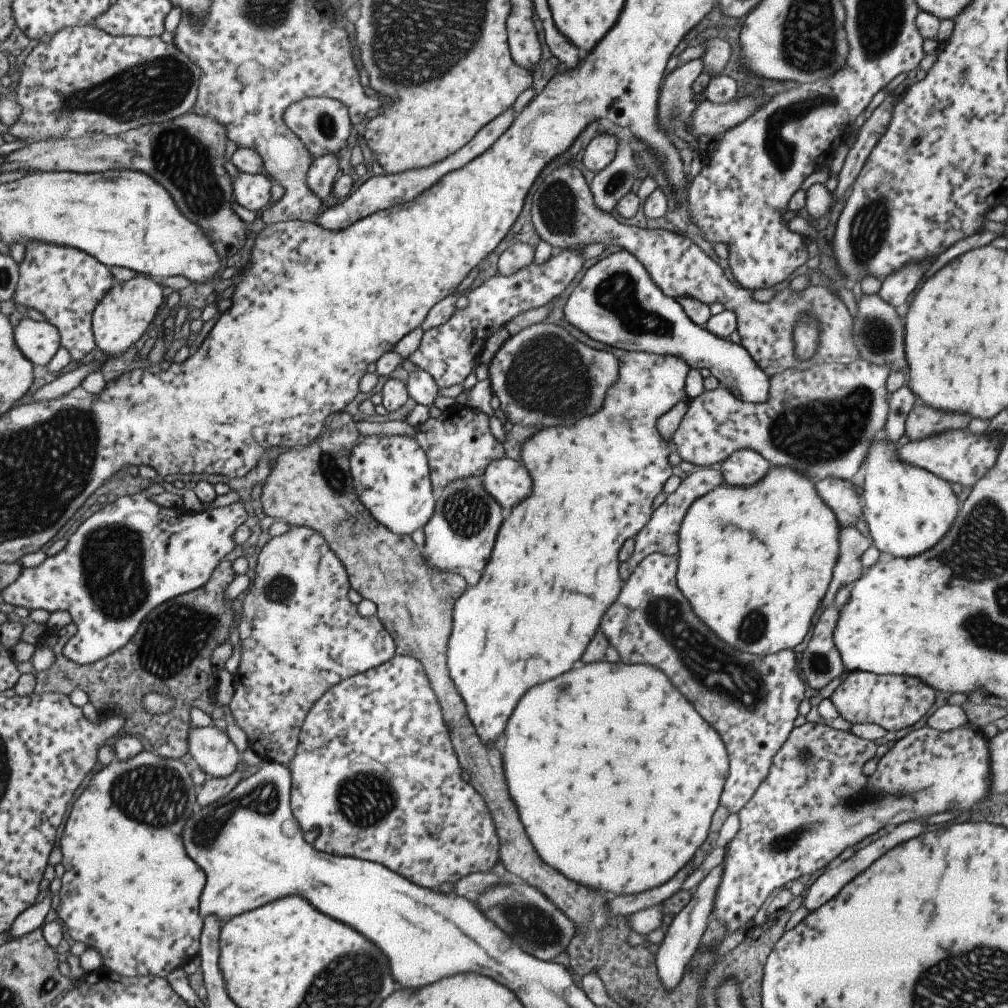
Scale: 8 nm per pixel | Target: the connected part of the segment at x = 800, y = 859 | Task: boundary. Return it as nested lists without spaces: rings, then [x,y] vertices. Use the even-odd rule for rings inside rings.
[[[805,721],[804,724],[798,727],[793,727],[785,742],[778,748],[775,756],[772,758],[771,766],[765,778],[761,781],[761,784],[755,789],[752,797],[747,801],[747,804],[740,808],[737,812],[739,827],[732,838],[732,840],[724,848],[724,857],[721,862],[722,875],[720,885],[718,886],[716,897],[714,898],[714,907],[712,908],[713,918],[717,917],[723,920],[727,931],[725,934],[733,932],[736,928],[739,928],[742,924],[749,923],[754,914],[759,910],[759,907],[765,898],[769,896],[769,892],[773,892],[775,888],[781,888],[787,883],[791,883],[792,880],[799,880],[803,875],[809,876],[821,868],[826,868],[836,862],[836,857],[843,852],[844,848],[851,848],[855,846],[857,842],[863,840],[865,836],[871,836],[875,834],[877,830],[885,828],[885,826],[897,826],[898,824],[919,820],[919,818],[925,819],[933,814],[948,810],[967,810],[973,805],[977,805],[977,802],[981,802],[983,798],[989,798],[988,792],[990,791],[990,782],[992,781],[992,775],[989,774],[988,765],[988,745],[987,739],[983,739],[980,735],[980,730],[963,726],[950,731],[933,730],[925,725],[922,728],[913,730],[905,736],[895,741],[892,748],[889,748],[883,756],[876,760],[876,764],[871,767],[870,760],[875,756],[875,748],[873,741],[859,738],[852,735],[849,731],[838,731],[829,727],[829,724],[816,724]]]

